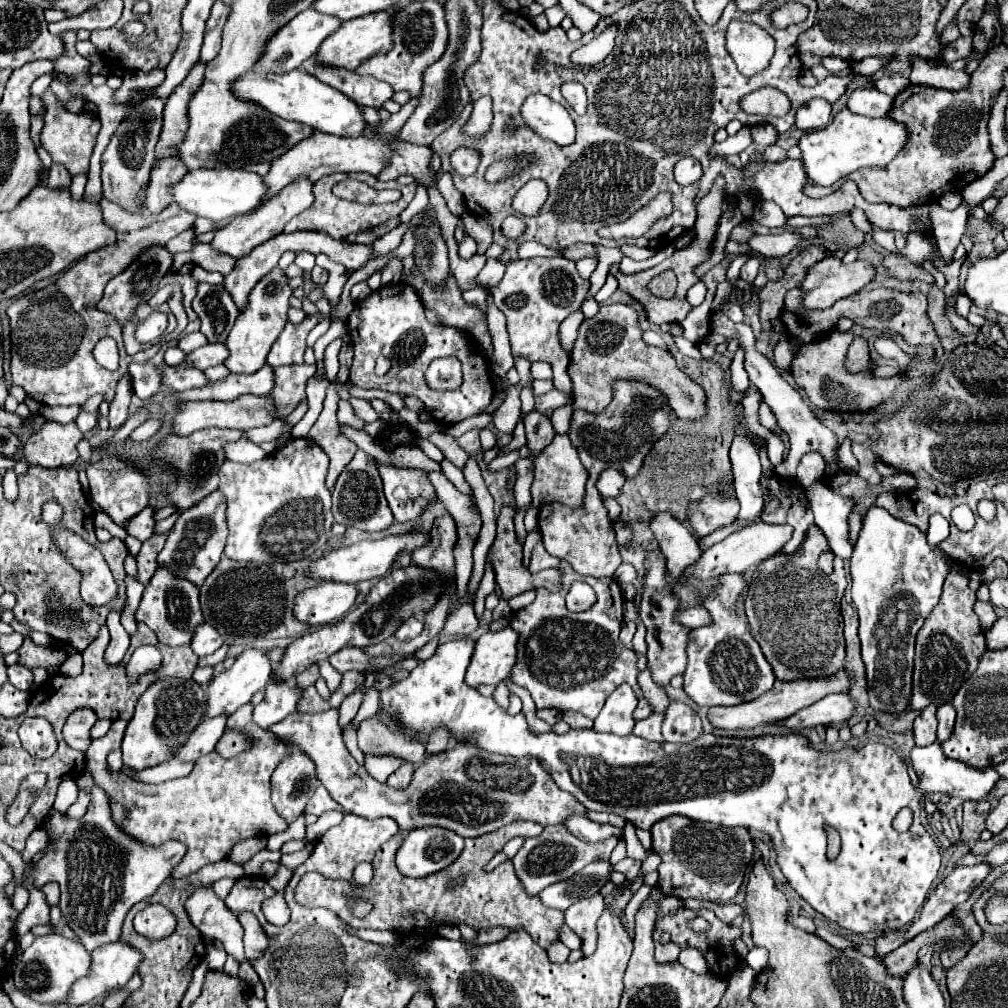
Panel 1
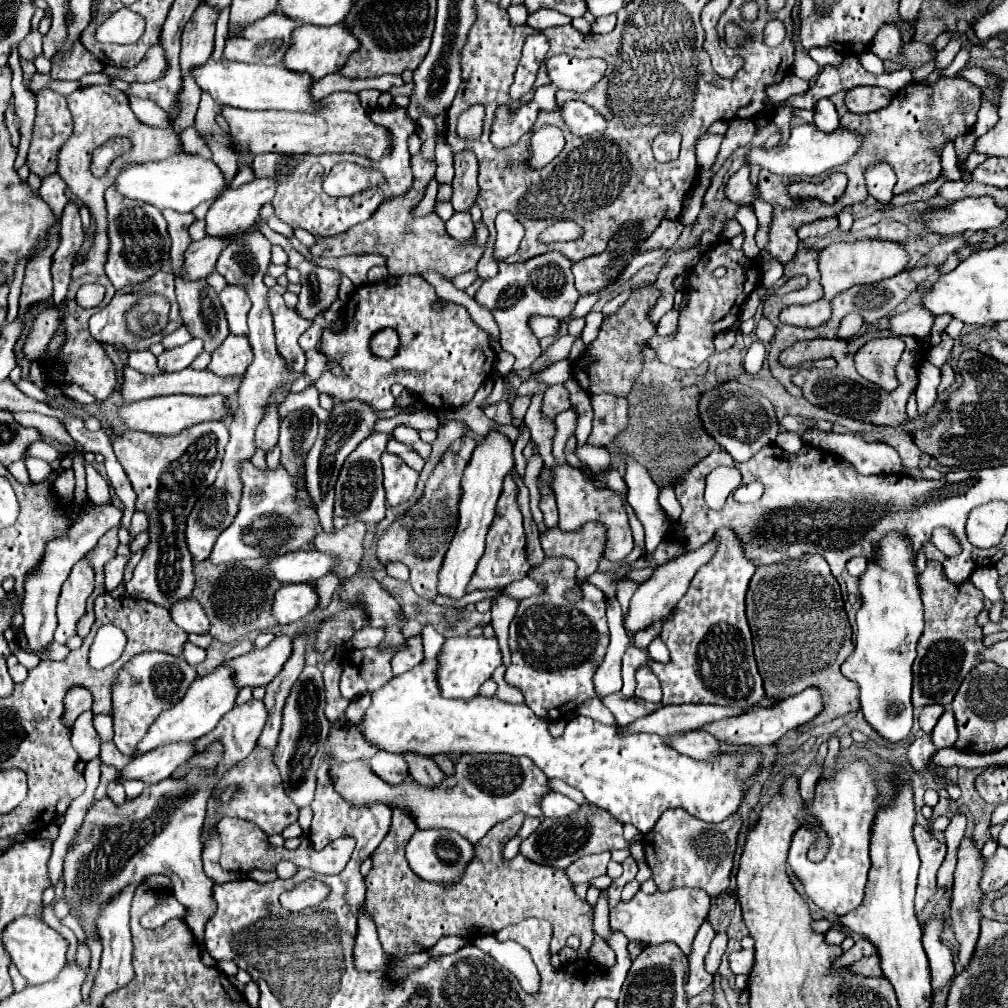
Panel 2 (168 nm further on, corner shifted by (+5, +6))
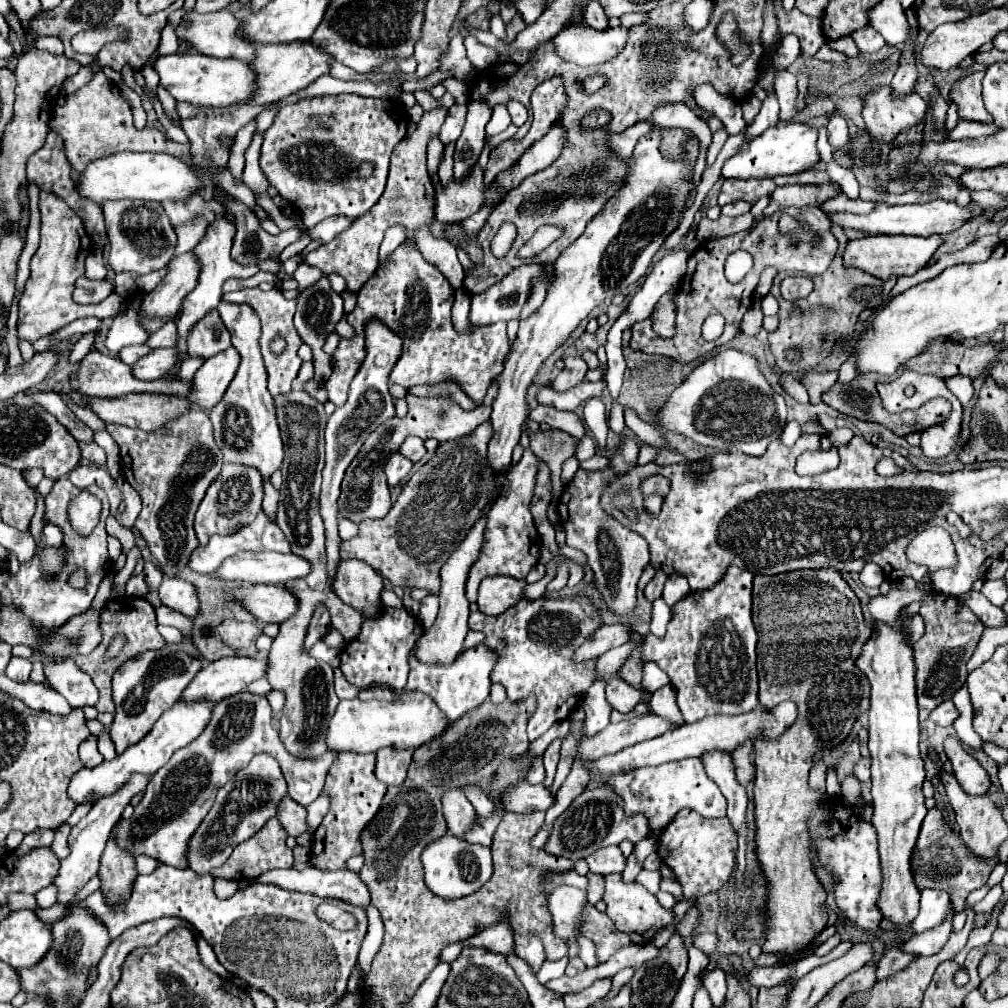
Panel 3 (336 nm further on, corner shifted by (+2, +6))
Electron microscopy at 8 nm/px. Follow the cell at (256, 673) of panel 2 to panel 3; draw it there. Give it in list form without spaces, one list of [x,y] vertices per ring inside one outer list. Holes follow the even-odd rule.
[[[225,657],[207,663],[181,693],[183,701],[221,701],[263,677],[267,663],[257,657]]]

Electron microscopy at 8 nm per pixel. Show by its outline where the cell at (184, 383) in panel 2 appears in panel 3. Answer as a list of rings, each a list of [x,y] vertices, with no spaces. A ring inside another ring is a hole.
[[[91,351],[79,361],[77,371],[69,373],[69,383],[71,383],[73,391],[77,391],[81,395],[89,395],[89,397],[119,397],[119,395],[125,395],[125,393],[165,393],[165,395],[173,393],[173,395],[179,395],[179,397],[187,397],[187,393],[191,389],[191,385],[183,383],[179,377],[157,379],[157,381],[139,381],[131,375],[129,365],[125,365],[117,357],[109,357],[109,355],[103,355],[99,351]]]

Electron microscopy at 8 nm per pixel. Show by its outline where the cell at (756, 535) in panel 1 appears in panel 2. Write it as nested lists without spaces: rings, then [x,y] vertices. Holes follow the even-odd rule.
[[[712,537],[712,539],[710,539],[706,545],[702,545],[700,549],[690,551],[690,553],[682,555],[682,557],[676,557],[676,559],[672,559],[672,561],[668,561],[668,563],[656,567],[656,569],[654,569],[654,575],[652,575],[648,581],[640,583],[640,587],[636,589],[636,593],[634,593],[632,599],[630,599],[630,611],[628,611],[628,615],[624,617],[626,629],[630,629],[632,633],[636,633],[636,631],[640,631],[640,629],[646,629],[646,627],[652,625],[654,621],[666,617],[666,615],[676,607],[676,603],[680,601],[680,597],[686,593],[686,589],[688,589],[692,577],[696,575],[696,569],[700,569],[702,565],[706,565],[706,563],[716,555],[718,543],[720,543],[718,537]]]

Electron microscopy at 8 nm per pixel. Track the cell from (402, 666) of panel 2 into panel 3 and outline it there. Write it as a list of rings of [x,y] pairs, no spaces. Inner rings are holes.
[[[485,645],[463,651],[453,665],[423,665],[415,659],[411,651],[411,657],[409,657],[411,671],[409,671],[409,681],[403,691],[427,693],[435,701],[435,705],[445,713],[447,721],[455,723],[463,713],[469,713],[469,709],[477,709],[489,697],[489,689],[491,689],[489,673],[493,665],[495,665],[495,653]]]

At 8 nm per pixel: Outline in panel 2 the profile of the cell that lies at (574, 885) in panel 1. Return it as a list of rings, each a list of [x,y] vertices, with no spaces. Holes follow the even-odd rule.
[[[598,853],[598,855],[592,855],[592,857],[580,857],[580,861],[574,861],[566,869],[566,877],[570,879],[572,885],[590,883],[592,879],[596,879],[596,877],[606,873],[608,861],[610,861],[610,853]]]

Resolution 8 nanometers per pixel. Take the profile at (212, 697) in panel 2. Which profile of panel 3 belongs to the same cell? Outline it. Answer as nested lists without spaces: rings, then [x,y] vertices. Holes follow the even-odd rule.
[[[177,701],[171,709],[167,709],[159,719],[157,723],[153,725],[153,729],[135,745],[127,747],[123,751],[123,755],[117,755],[113,761],[103,761],[101,765],[93,767],[93,769],[81,769],[73,775],[71,783],[69,783],[69,797],[71,801],[75,801],[77,805],[83,805],[83,803],[95,803],[99,801],[101,797],[109,797],[111,793],[117,793],[133,773],[143,773],[143,775],[153,775],[159,767],[163,767],[171,755],[189,745],[191,741],[195,741],[205,725],[209,723],[211,719],[211,703],[205,703],[205,701],[197,701],[197,703],[185,703],[185,701]]]

